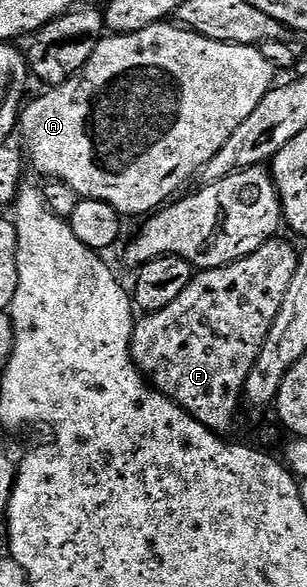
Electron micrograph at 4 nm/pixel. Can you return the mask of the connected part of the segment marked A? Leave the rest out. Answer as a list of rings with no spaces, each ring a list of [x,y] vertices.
[[[170,21],[153,23],[148,29],[140,29],[136,33],[127,35],[107,34],[96,45],[92,57],[68,81],[64,81],[58,87],[43,90],[39,99],[34,99],[25,104],[20,112],[20,135],[22,131],[22,147],[30,158],[30,163],[45,178],[50,181],[57,181],[64,185],[72,185],[78,196],[84,199],[95,199],[112,205],[118,214],[123,217],[129,215],[149,216],[157,212],[163,205],[169,204],[179,194],[177,192],[193,177],[194,174],[205,172],[208,161],[224,149],[224,141],[240,129],[240,124],[248,121],[252,113],[256,113],[256,105],[264,101],[270,88],[275,86],[276,72],[268,61],[264,61],[264,53],[256,47],[248,45],[236,45],[224,41],[212,41],[203,35],[197,35],[195,31],[188,31],[185,27],[179,27]]]

